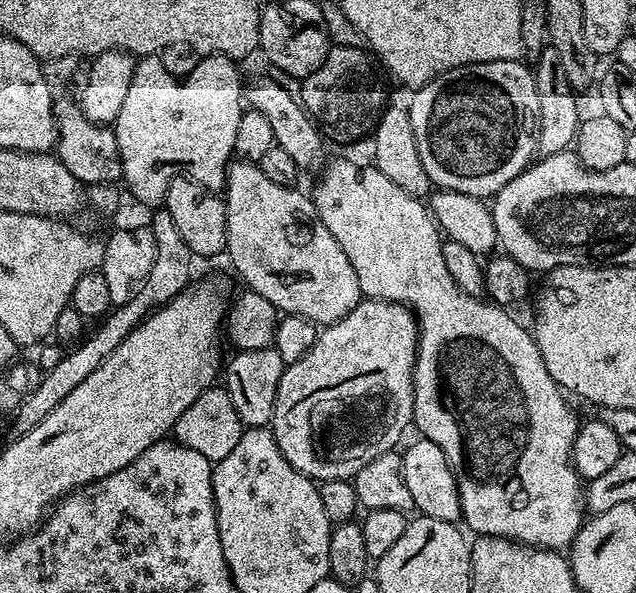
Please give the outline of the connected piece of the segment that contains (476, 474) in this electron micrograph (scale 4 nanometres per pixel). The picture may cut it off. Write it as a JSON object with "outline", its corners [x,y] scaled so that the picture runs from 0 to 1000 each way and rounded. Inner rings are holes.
{"outline":[[[528,268],[522,273],[519,280],[514,277],[511,283],[505,287],[506,300],[500,305],[500,314],[495,315],[494,325],[491,324],[491,337],[497,356],[503,363],[503,369],[509,376],[509,383],[516,383],[516,390],[522,390],[522,396],[528,403],[528,410],[535,410],[535,417],[541,423],[541,430],[547,430],[547,444],[553,444],[553,457],[560,457],[560,470],[566,477],[569,486],[569,499],[575,504],[593,504],[596,508],[626,508],[629,513],[643,518],[656,543],[657,543],[657,605],[651,614],[651,707],[649,715],[657,717],[657,723],[665,739],[679,747],[686,747],[686,754],[692,754],[692,761],[698,761],[698,771],[704,774],[704,781],[711,788],[714,796],[714,806],[720,816],[720,833],[723,835],[723,848],[726,850],[726,879],[730,880],[731,890],[737,894],[741,901],[756,902],[759,906],[796,906],[802,912],[813,912],[822,919],[836,919],[849,926],[868,926],[873,929],[888,927],[899,914],[903,914],[903,906],[907,902],[918,884],[918,811],[917,806],[910,804],[907,791],[903,789],[903,779],[899,776],[903,769],[903,742],[909,732],[909,720],[912,715],[912,703],[896,691],[896,683],[890,675],[893,675],[892,664],[874,648],[868,639],[868,632],[862,632],[862,619],[855,619],[855,605],[849,599],[846,590],[846,582],[840,577],[840,563],[832,553],[827,555],[813,541],[808,535],[800,535],[797,523],[791,516],[778,511],[772,511],[769,506],[753,504],[747,496],[731,494],[725,484],[714,476],[711,464],[704,464],[704,450],[698,450],[698,430],[695,428],[695,410],[697,401],[692,398],[692,388],[671,347],[665,344],[656,331],[645,325],[638,325],[629,314],[604,295],[597,287],[591,285],[588,278],[582,280],[560,280],[557,275],[550,275],[539,268]]]}

